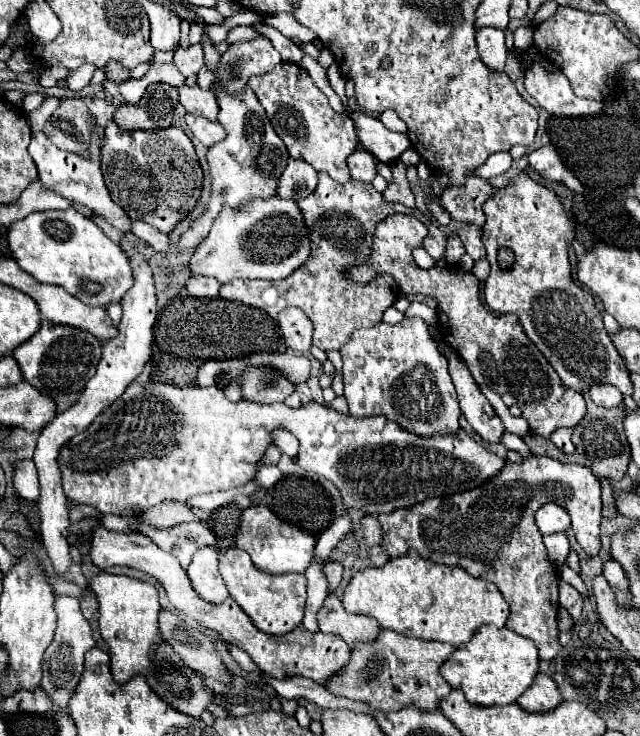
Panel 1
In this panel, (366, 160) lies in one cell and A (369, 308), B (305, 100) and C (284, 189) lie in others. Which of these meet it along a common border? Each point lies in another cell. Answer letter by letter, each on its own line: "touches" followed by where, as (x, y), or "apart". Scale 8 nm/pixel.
A: touches (361, 180)
B: touches (348, 165)
C: apart

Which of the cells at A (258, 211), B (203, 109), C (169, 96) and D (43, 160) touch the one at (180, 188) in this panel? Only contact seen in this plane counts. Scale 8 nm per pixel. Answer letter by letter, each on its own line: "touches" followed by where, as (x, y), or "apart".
A: apart
B: apart
C: touches (138, 129)
D: touches (108, 189)

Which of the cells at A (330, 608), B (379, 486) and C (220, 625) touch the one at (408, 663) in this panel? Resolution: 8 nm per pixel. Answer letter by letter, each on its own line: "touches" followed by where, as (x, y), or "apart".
A: touches (368, 642)
B: apart
C: touches (342, 669)

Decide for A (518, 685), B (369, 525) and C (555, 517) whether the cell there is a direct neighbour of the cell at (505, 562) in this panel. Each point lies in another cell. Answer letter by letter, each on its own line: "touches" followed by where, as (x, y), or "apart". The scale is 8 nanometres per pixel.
A: touches (528, 638)
B: touches (381, 528)
C: touches (545, 504)

